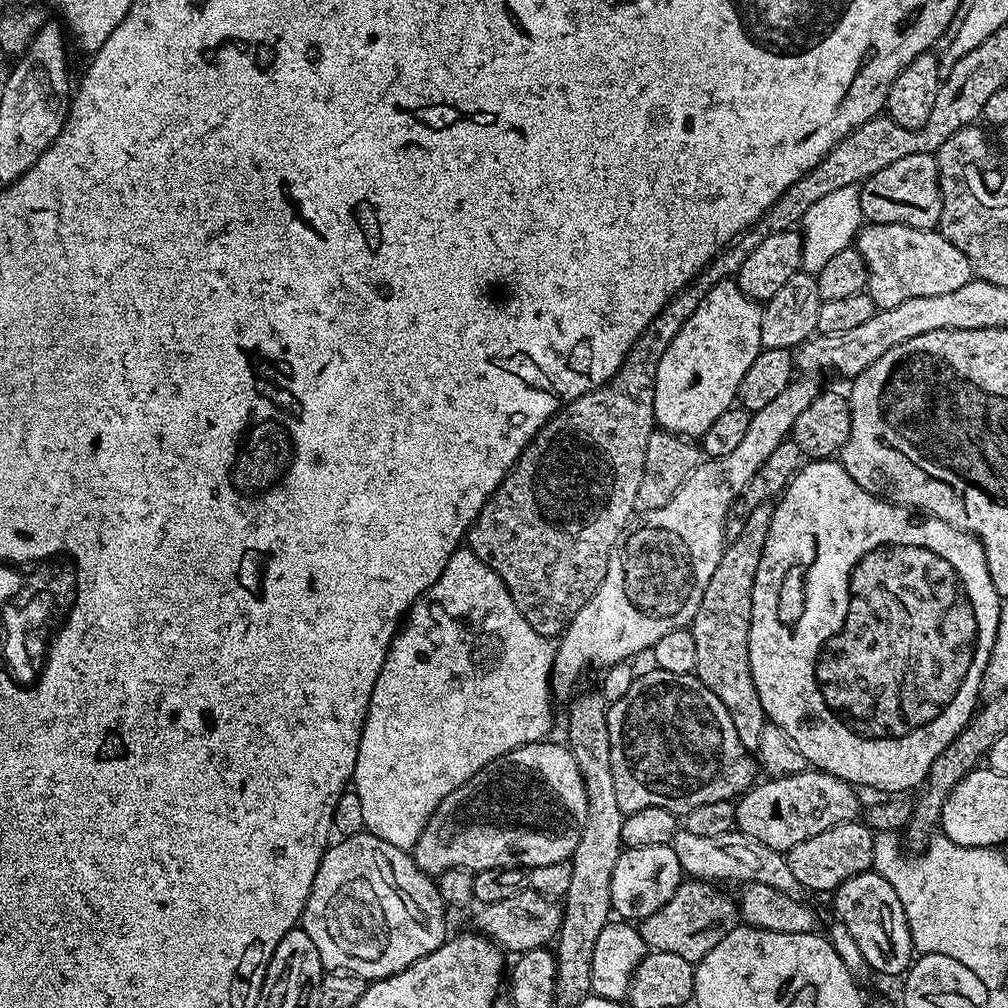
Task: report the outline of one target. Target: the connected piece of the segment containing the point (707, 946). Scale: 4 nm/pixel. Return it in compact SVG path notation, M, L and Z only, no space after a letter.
M688 878L680 883L678 890L674 890L674 898L670 898L670 902L666 902L666 906L662 906L662 910L654 910L654 914L650 914L650 918L639 921L638 927L644 939L645 949L666 954L678 954L678 958L686 958L693 962L710 954L710 950L714 950L714 946L718 946L718 942L722 942L722 938L726 938L726 934L730 934L730 930L738 927L742 920L737 901L731 900L720 888L723 887L707 880Z

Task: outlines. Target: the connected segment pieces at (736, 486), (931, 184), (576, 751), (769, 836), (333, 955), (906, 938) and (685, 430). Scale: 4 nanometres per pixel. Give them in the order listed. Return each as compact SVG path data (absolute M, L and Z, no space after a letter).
M793 379L786 390L778 394L778 398L773 398L767 406L762 406L762 410L752 413L750 426L742 442L731 454L726 454L721 460L705 459L689 474L686 482L682 482L666 506L639 513L629 523L624 535L610 550L610 562L606 566L606 578L602 578L602 586L598 586L594 598L590 598L590 602L578 610L556 644L556 657L552 663L552 695L557 701L567 701L577 691L576 683L588 667L607 670L613 664L631 661L631 656L639 652L647 653L658 642L658 638L670 634L670 630L691 625L694 614L698 614L702 606L702 594L706 594L706 586L714 575L714 566L718 566L720 555L726 547L724 523L732 504L740 497L740 491L746 482L750 482L758 466L762 466L762 462L766 462L766 458L770 458L775 448L791 433L798 414L802 414L802 410L814 402L818 385L812 380L815 379Z
M909 154L898 162L890 162L886 170L878 170L859 185L862 214L869 224L905 224L915 228L935 229L942 214L940 175L933 154Z
M599 691L579 696L567 705L566 747L572 752L574 762L582 774L582 782L586 786L588 817L578 838L578 846L574 846L570 857L570 890L562 900L564 917L554 941L556 991L569 1002L575 1001L581 994L591 993L592 990L590 958L594 958L594 945L598 943L598 934L602 934L613 915L610 877L614 874L614 866L624 848L622 822L626 815L622 806L618 806L618 794L614 794L614 770L610 766L609 705Z
M805 770L794 774L793 776L777 776L773 775L772 780L768 780L763 784L763 782L757 782L748 789L747 792L743 793L735 801L736 805L736 819L734 821L735 827L739 831L750 834L750 838L758 838L758 842L766 842L766 846L770 846L770 850L778 850L779 852L787 854L794 846L798 846L798 842L806 842L806 838L814 838L814 834L822 834L822 830L830 830L830 826L835 824L850 824L859 821L862 816L862 804L860 808L860 796L861 793L857 791L853 785L848 784L845 780L839 780L837 776L831 776L828 772L822 772L819 770Z
M363 831L358 833L357 836L346 836L337 839L325 851L324 857L322 857L318 866L318 874L314 874L314 886L310 890L308 901L302 913L302 927L306 934L310 934L314 946L318 946L318 958L322 958L325 969L333 972L349 972L355 976L360 976L363 980L371 982L374 980L386 980L389 976L406 970L426 954L430 954L443 946L446 939L446 933L444 933L444 912L446 913L446 905L440 896L437 881L433 877L427 876L412 861L411 855L405 849L399 848L398 846L390 846L390 842L382 842L382 838L372 836L370 833Z
M869 870L842 882L831 900L835 919L841 920L846 930L850 930L869 969L884 976L903 977L914 963L914 949L906 910L902 910L902 901L894 894L894 886L875 870Z
M735 279L723 280L686 318L686 326L670 342L662 362L658 362L658 374L654 386L654 418L665 432L685 438L702 438L710 425L722 414L722 410L733 407L740 395L740 383L746 378L746 370L754 363L760 353L762 338L762 307L740 292Z

